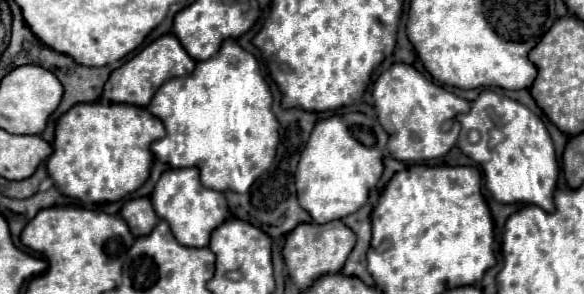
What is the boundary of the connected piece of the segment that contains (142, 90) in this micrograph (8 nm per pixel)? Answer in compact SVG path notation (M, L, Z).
M165 34L151 42L147 48L143 48L139 54L135 54L131 60L127 60L121 68L113 70L105 90L103 98L109 102L123 102L123 104L135 104L135 106L147 106L155 90L169 78L185 76L195 68L195 60L185 52L185 48L179 44L179 40L173 34Z

